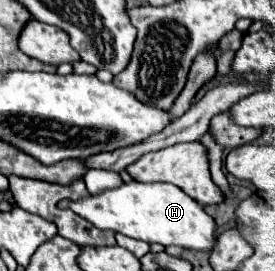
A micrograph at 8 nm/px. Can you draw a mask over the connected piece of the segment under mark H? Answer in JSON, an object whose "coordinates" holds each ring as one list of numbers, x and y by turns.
{"coordinates":[[132,180,120,188,78,200,72,204,72,210,102,230,114,230,136,240,206,252,216,246,216,220,206,214,202,204,174,184,144,184]]}

